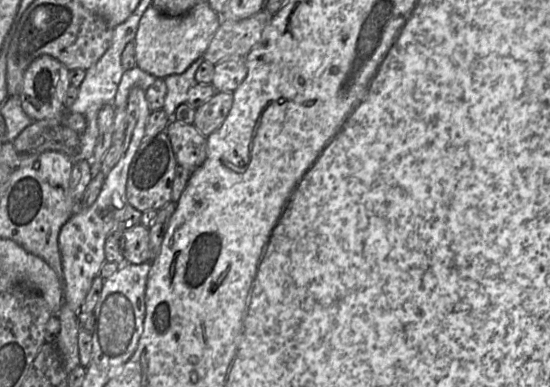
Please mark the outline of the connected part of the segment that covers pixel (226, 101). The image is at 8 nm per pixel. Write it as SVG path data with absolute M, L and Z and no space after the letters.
M216 92L209 100L195 109L193 125L208 137L225 121L233 105L233 92Z

